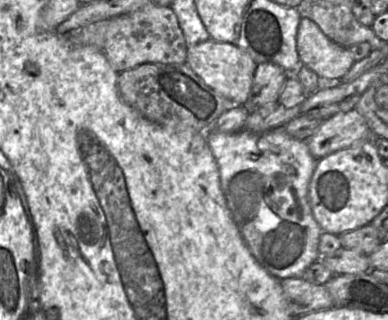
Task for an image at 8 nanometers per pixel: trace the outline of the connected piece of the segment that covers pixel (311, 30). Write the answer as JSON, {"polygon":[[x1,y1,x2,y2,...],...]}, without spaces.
{"polygon":[[301,18,296,41,301,65,314,71,323,84,341,81,355,62,349,48,330,40,308,18]]}

